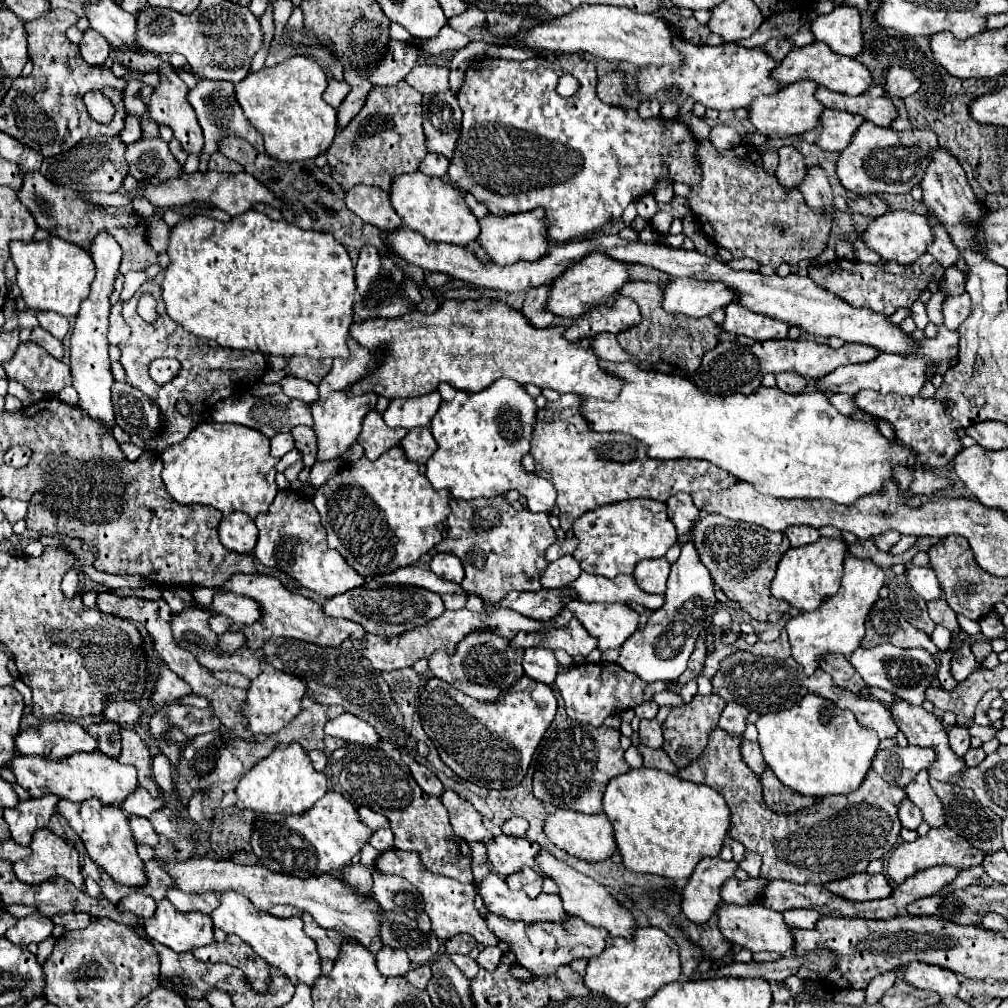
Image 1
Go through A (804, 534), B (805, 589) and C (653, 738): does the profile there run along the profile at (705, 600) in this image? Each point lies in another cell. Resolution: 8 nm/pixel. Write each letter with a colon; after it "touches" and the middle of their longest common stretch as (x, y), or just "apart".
A: apart
B: apart
C: apart

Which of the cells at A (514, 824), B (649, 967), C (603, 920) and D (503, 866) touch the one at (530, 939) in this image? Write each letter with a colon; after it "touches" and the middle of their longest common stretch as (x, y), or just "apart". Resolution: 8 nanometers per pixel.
A: apart
B: touches (602, 951)
C: touches (589, 922)
D: apart

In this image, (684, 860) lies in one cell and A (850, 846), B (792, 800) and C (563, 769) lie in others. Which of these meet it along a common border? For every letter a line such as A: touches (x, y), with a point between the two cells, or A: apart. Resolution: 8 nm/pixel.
A: touches (714, 790)
B: apart
C: touches (606, 787)

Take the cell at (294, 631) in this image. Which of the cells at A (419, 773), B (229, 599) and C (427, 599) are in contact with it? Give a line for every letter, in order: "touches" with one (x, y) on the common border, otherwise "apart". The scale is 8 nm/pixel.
A: apart
B: touches (247, 596)
C: touches (343, 619)

